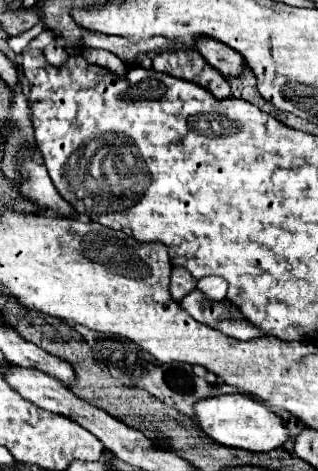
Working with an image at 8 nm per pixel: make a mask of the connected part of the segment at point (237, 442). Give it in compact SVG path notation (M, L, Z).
M221 394L195 402L195 424L217 444L231 448L245 448L255 452L267 452L283 446L287 432L281 418L271 412L265 404L257 402L247 394Z

